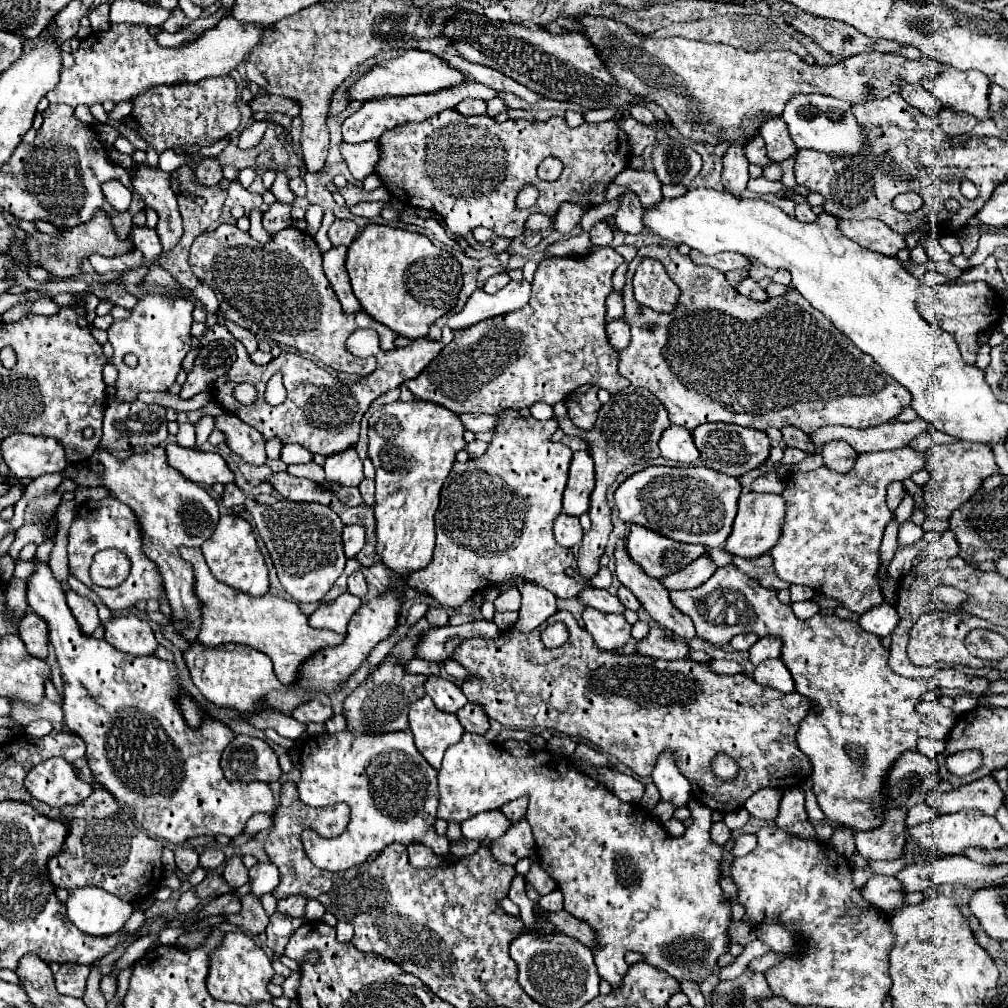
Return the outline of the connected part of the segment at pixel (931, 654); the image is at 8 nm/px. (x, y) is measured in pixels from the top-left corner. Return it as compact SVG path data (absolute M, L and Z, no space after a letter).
M934 611L934 613L926 613L918 619L918 623L912 627L910 633L910 643L908 643L908 655L910 659L914 659L914 663L926 667L926 665L936 665L936 663L944 663L944 665L964 665L964 667L982 668L986 663L974 655L968 653L968 649L964 647L964 639L966 635L976 629L980 625L978 617L972 617L964 611L956 611L956 613L948 613L948 611Z

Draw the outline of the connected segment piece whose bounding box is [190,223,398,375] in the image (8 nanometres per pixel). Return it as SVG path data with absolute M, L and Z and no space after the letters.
M220 223L218 229L202 233L192 243L190 265L194 275L214 289L220 313L228 321L250 329L258 339L272 339L274 343L312 355L334 371L370 375L376 369L376 357L360 359L346 349L348 335L358 327L376 329L382 351L394 349L398 333L390 331L390 327L370 319L364 311L352 315L342 311L322 271L320 249L308 233L288 227L276 233L268 245L260 245L236 225Z

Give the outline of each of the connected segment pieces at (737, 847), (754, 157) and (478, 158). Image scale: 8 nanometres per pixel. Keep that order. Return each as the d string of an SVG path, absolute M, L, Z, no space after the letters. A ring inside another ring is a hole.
M740 835L736 837L734 845L732 845L732 855L734 857L744 857L748 855L748 851L752 851L756 847L756 839L754 835Z
M758 135L758 139L752 139L750 143L746 143L746 157L750 163L766 167L772 165L774 161L770 161L770 157L766 155L766 147L764 147L764 139Z
M450 109L450 111L442 111L442 115L434 115L434 119L428 119L426 123L407 123L406 125L398 127L398 129L385 131L382 134L382 139L380 139L382 159L380 159L378 167L376 167L376 173L380 175L380 179L384 181L384 185L390 189L392 197L396 197L396 199L404 201L404 203L406 203L406 205L410 205L410 207L430 209L430 211L438 213L438 215L446 221L446 225L450 225L450 231L454 231L458 237L462 237L462 239L464 239L470 247L474 247L474 249L488 249L488 247L490 247L490 243L476 243L476 241L474 241L474 237L472 237L472 229L474 229L474 227L488 227L488 229L494 229L500 237L506 237L506 239L516 239L516 237L524 235L524 229L526 229L526 227L524 227L524 225L526 225L526 219L528 219L532 213L544 213L544 215L548 215L548 217L552 217L552 219L554 219L554 217L556 217L556 213L558 213L558 209L560 209L560 203L564 203L564 201L568 201L568 203L578 203L578 205L582 205L582 207L594 207L594 205L604 203L608 185L614 181L614 177L616 177L618 173L622 173L622 171L628 167L628 157L632 155L628 135L626 135L626 131L624 131L624 129L620 129L618 121L620 121L620 115L616 115L614 119L604 121L604 123L592 123L592 125L582 123L580 127L568 127L568 125L566 125L566 121L564 121L564 117L556 117L556 115L554 115L554 117L550 117L548 121L512 121L512 119L508 119L506 123L496 123L496 121L494 121L492 117L488 117L488 115L464 117L464 115L460 115L458 111ZM464 147L466 147L466 149L470 147L470 155L452 155L452 153L456 153L456 151L452 151L452 149L464 149ZM546 157L556 157L556 159L560 159L560 161L562 161L562 165L564 165L562 175L560 175L556 181L552 181L552 183L542 181L542 179L538 179L538 175L536 175L536 169L538 169L540 161L544 161ZM524 185L534 185L534 187L538 189L538 193L540 193L540 195L538 195L538 201L536 201L530 209L518 209L518 207L516 207L516 197L518 197L518 191L520 191Z

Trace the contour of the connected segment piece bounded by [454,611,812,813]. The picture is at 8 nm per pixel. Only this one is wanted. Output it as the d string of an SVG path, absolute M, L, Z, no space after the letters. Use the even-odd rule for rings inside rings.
M560 611L560 613L554 613L552 617L548 617L538 629L530 631L528 635L524 633L518 633L518 631L504 631L500 635L500 639L466 639L466 643L462 643L458 647L458 651L454 653L454 661L458 661L460 665L464 665L474 677L466 679L464 685L462 685L462 691L464 695L468 697L470 703L478 703L486 715L490 719L496 719L498 723L510 727L510 729L534 729L534 727L542 727L542 729L554 729L554 731L560 731L568 737L580 737L580 739L588 739L592 741L594 745L598 745L604 753L616 757L620 763L624 763L626 767L630 767L636 775L640 777L650 777L656 761L658 761L658 755L664 753L664 751L670 751L676 759L676 767L680 769L680 773L692 783L692 795L698 803L710 807L712 811L720 811L720 813L730 813L730 811L738 811L744 807L746 799L752 797L758 789L764 789L764 787L780 787L780 785L802 785L804 779L810 775L812 767L810 767L810 761L806 759L806 755L802 755L802 751L798 749L796 745L796 731L798 731L798 725L800 721L808 715L808 711L812 709L812 703L810 699L802 697L800 693L792 691L792 693L780 693L776 691L774 687L764 687L764 685L758 685L754 683L752 677L748 675L718 675L714 671L710 671L708 663L696 663L692 659L674 659L674 661L664 661L664 659L652 659L652 657L644 657L644 655L620 655L620 653L610 653L610 651L602 651L594 639L590 639L588 631L584 631L582 627L578 627L578 623L574 621L574 617L568 613L568 611ZM562 621L566 627L568 627L568 641L562 645L562 647L556 647L556 649L548 649L544 647L544 643L540 641L540 633L548 627L548 625L554 625ZM716 753L726 753L728 757L732 757L736 763L738 763L738 775L732 779L732 781L724 781L720 777L714 775L712 771L712 759Z

